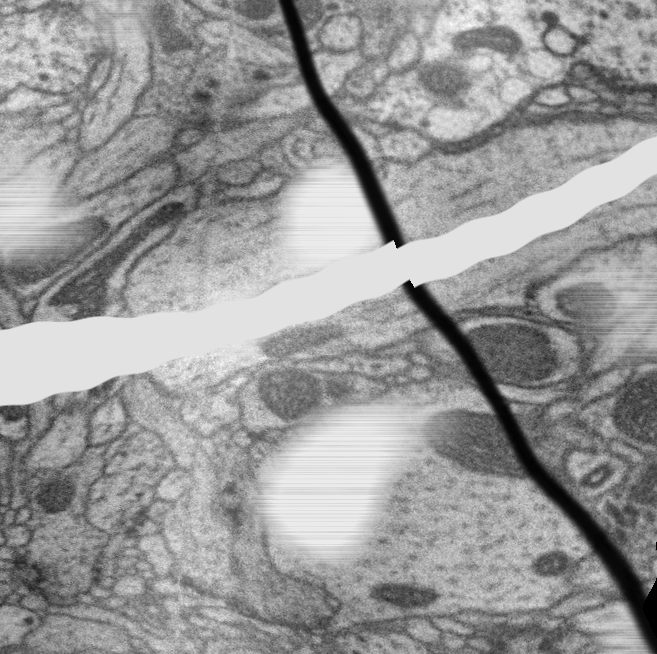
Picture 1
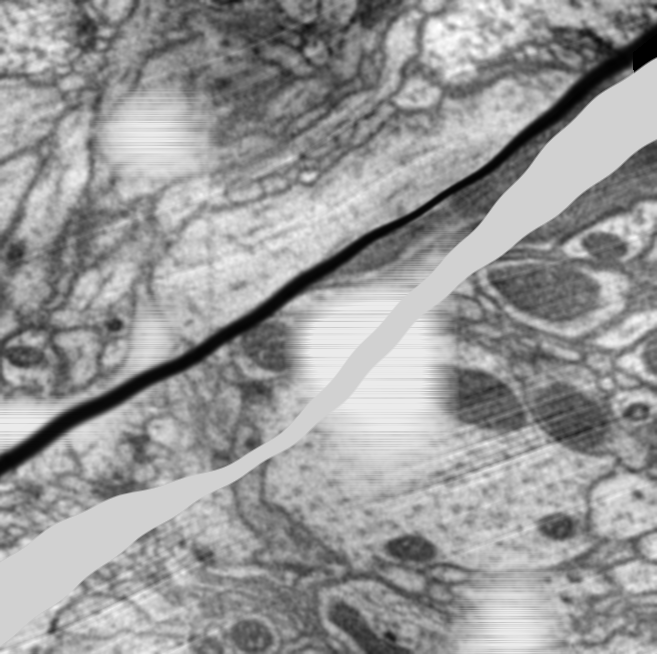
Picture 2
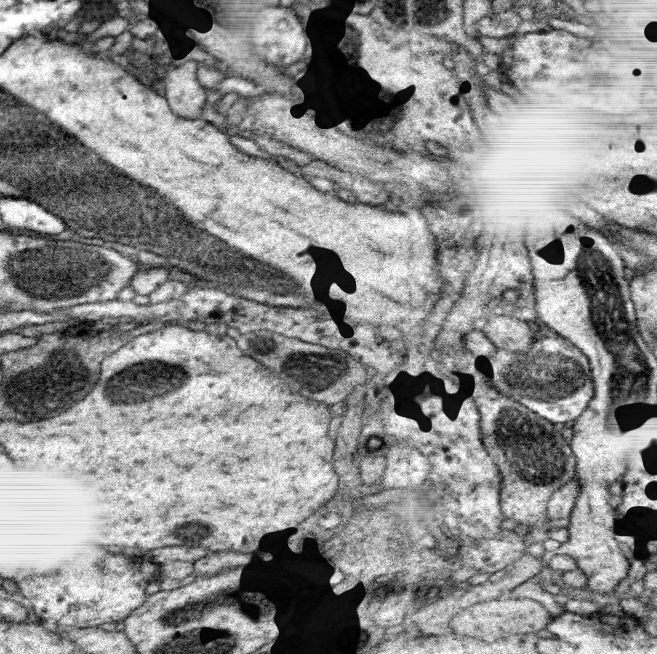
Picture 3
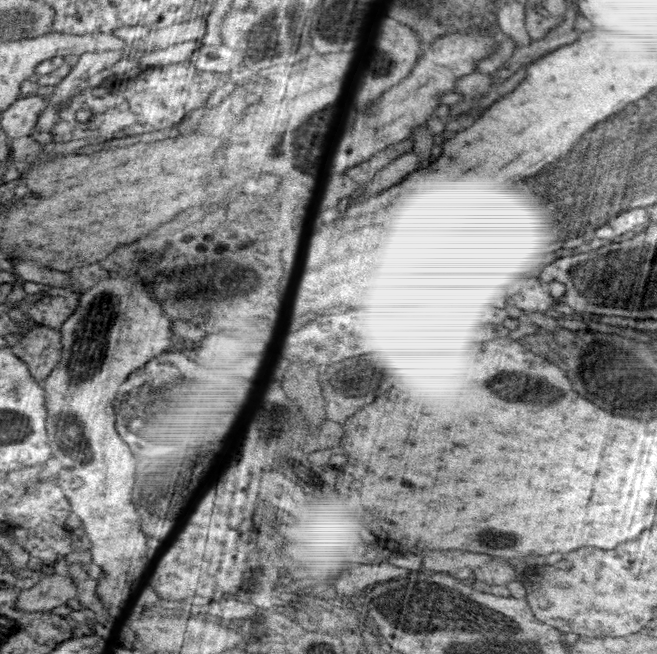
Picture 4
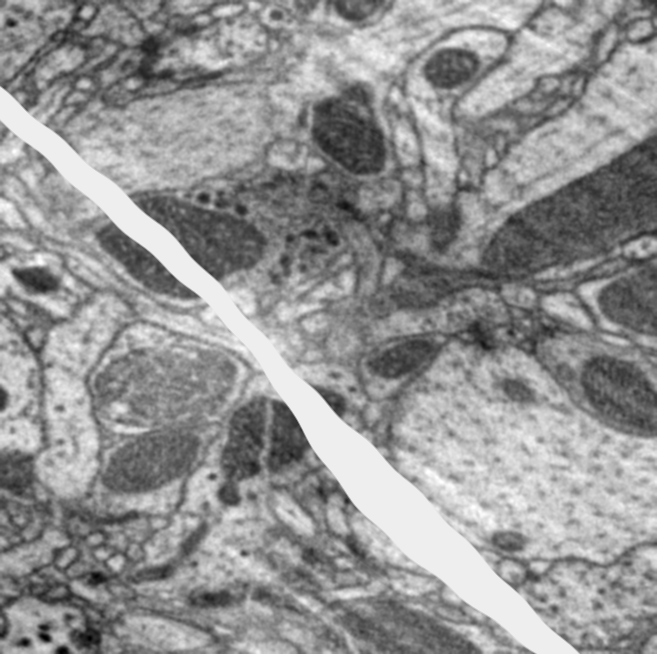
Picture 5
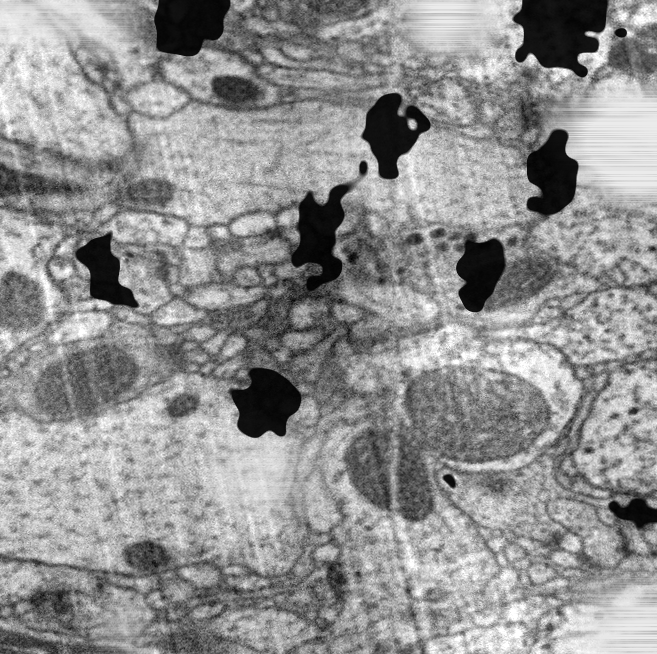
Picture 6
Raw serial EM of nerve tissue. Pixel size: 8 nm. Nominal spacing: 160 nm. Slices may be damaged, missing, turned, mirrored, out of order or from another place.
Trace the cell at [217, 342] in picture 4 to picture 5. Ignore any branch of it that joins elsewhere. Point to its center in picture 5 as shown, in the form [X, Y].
[243, 300]

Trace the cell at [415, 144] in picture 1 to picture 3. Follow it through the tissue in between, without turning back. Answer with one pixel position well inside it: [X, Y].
[181, 94]

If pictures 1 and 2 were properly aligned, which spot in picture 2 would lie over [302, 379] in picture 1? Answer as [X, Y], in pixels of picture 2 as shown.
[283, 326]

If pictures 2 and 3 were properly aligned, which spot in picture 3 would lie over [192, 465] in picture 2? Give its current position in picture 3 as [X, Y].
[394, 496]

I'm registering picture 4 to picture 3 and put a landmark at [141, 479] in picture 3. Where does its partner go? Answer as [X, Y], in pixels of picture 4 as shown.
[539, 491]

